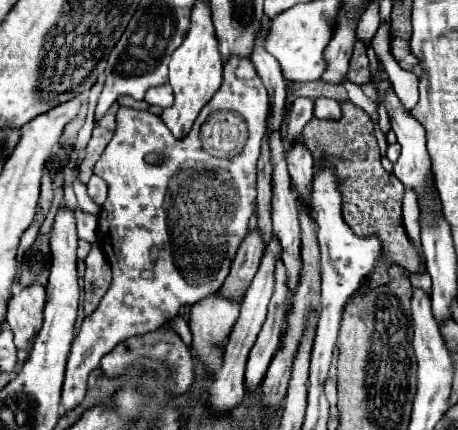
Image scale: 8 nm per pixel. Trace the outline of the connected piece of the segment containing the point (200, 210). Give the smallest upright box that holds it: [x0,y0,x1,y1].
[61,54,269,412]

